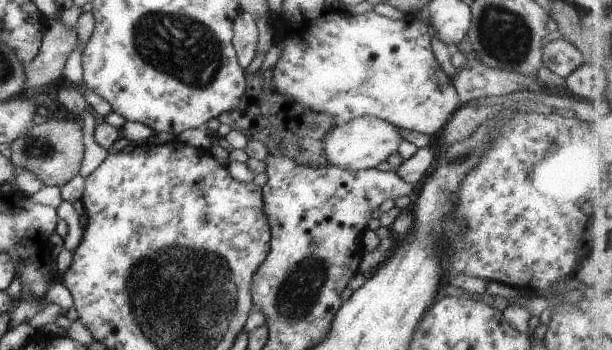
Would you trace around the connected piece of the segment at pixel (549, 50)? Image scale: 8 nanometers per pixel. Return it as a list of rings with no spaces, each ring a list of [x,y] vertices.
[[[565,39],[544,44],[541,56],[542,65],[562,80],[585,62],[581,53]]]

